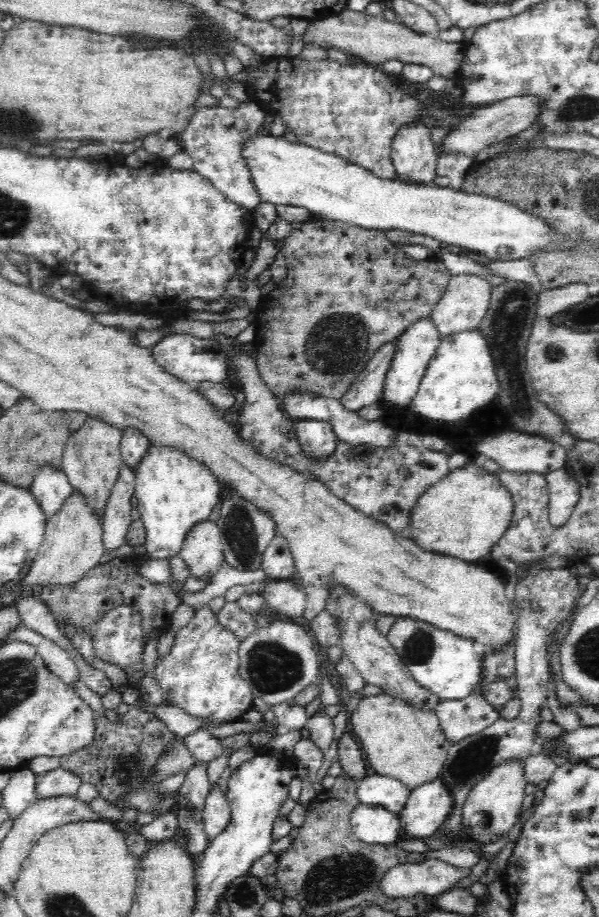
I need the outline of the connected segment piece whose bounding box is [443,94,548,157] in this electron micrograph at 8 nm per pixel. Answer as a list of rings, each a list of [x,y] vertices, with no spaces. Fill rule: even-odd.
[[[525,94],[520,96],[511,96],[501,101],[493,102],[485,107],[476,108],[472,116],[468,118],[462,126],[456,130],[452,130],[452,134],[448,134],[443,141],[445,149],[443,151],[452,150],[464,152],[468,156],[473,156],[478,150],[486,145],[502,142],[506,137],[520,134],[524,130],[528,130],[534,122],[538,121],[540,114],[546,108],[546,97],[538,94]]]

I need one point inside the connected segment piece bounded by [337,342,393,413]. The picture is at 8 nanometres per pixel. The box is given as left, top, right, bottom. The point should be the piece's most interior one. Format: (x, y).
(368, 388)

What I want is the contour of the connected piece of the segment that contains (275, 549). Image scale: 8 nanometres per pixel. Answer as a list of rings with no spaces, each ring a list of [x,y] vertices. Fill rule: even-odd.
[[[278,532],[273,537],[262,555],[260,567],[272,580],[291,580],[295,571],[295,562],[289,541]]]

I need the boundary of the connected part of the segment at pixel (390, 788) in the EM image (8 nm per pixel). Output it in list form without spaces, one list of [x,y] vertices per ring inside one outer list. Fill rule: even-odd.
[[[376,774],[359,782],[358,797],[362,804],[376,804],[402,817],[408,811],[412,789],[392,776]]]

